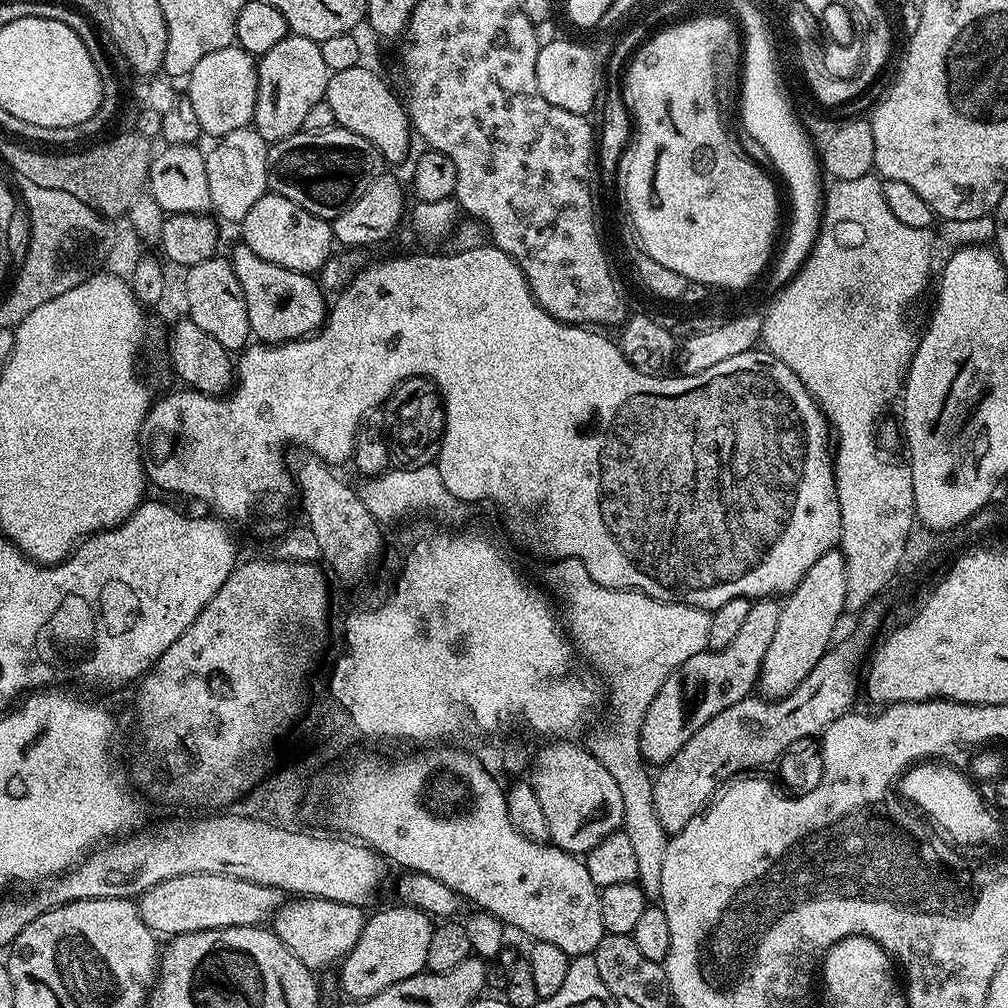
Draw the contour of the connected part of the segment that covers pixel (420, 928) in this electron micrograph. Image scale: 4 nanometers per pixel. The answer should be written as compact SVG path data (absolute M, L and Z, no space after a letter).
M407 906L384 908L367 917L364 929L350 954L339 965L340 988L350 1000L374 998L378 990L402 982L402 978L414 978L414 974L425 971L428 963L426 953L430 951L430 938L434 927L433 917L422 910Z

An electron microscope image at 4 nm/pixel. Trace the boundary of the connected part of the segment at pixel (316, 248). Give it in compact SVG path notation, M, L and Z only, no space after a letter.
M271 190L265 192L264 196L251 206L250 212L242 221L242 227L243 244L250 246L250 250L254 250L258 258L266 258L266 262L274 262L295 272L319 273L334 254L331 223L311 216L309 212L302 210L302 206L290 202L290 198L282 198Z

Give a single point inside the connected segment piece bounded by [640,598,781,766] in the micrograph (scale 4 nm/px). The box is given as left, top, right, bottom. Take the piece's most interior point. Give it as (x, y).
(713, 680)

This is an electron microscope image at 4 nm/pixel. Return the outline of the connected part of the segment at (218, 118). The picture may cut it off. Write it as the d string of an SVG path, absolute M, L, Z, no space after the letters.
M236 44L206 54L191 69L186 77L186 99L194 106L194 115L198 117L198 126L205 137L221 138L252 124L258 94L257 70L255 57Z

